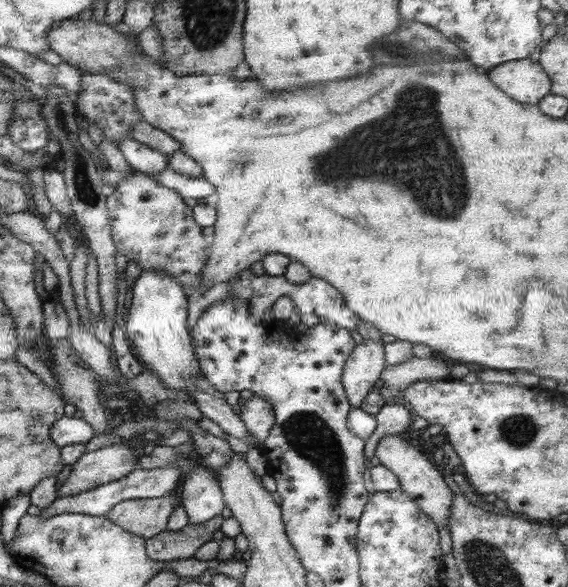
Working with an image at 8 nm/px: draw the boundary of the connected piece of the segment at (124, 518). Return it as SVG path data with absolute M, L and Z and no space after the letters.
M174 495L141 500L124 500L116 504L105 518L131 534L150 539L167 530L168 520L174 512Z

